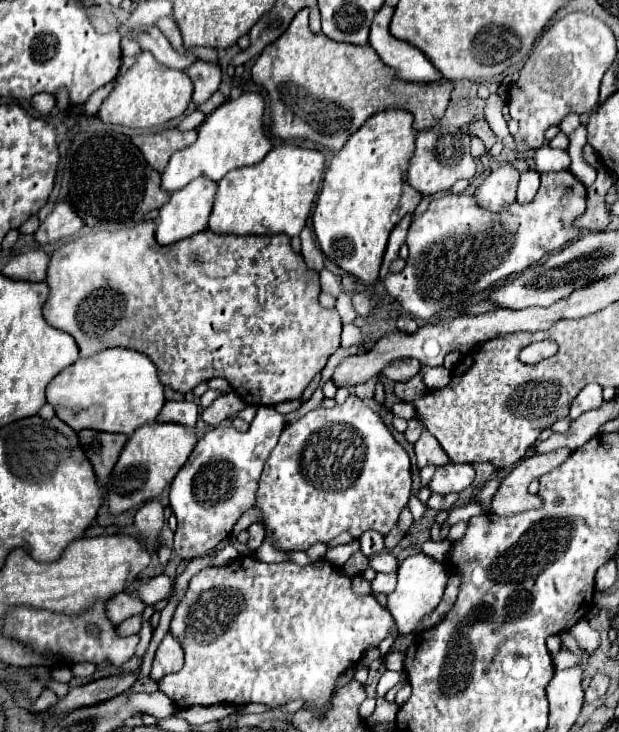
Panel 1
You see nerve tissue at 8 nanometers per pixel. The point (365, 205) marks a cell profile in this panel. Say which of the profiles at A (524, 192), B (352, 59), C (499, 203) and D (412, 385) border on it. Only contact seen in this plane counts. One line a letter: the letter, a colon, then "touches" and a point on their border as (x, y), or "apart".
A: apart
B: touches (372, 115)
C: apart
D: apart

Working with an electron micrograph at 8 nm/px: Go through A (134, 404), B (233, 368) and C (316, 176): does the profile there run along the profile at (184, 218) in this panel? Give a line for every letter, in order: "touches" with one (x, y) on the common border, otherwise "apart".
A: apart
B: touches (177, 240)
C: touches (212, 205)

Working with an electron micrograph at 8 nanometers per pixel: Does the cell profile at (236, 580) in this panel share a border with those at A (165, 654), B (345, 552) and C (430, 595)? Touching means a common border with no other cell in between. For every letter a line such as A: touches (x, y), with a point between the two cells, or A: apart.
A: touches (183, 656)
B: touches (331, 563)
C: touches (392, 616)

